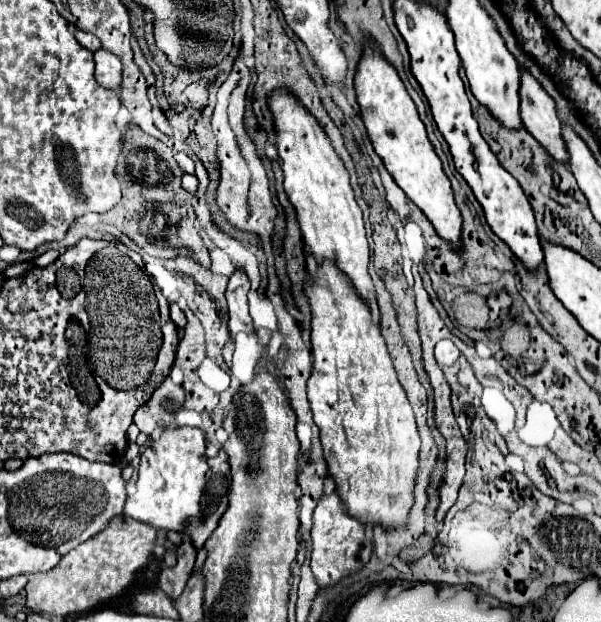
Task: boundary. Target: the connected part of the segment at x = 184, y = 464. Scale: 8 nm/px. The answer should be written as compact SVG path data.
M168 428L142 454L138 466L136 492L128 496L124 514L154 528L182 530L188 516L200 514L200 498L206 486L206 438L200 428Z

